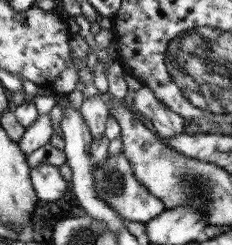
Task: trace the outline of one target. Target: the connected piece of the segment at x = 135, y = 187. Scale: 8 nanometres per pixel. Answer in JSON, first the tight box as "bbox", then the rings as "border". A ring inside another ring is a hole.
{"bbox":[93,151,166,224],"border":[[[123,151],[118,154],[108,153],[108,157],[103,162],[93,163],[93,183],[95,183],[99,199],[109,203],[111,209],[117,211],[127,222],[133,220],[133,222],[146,224],[166,210],[165,204],[161,202],[160,198],[149,194],[149,190],[145,186],[141,186],[141,182],[133,174],[131,163],[127,160]]]}

